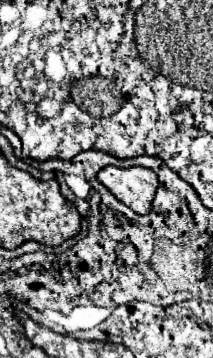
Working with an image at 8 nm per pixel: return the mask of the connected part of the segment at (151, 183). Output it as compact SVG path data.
M106 166L97 174L102 182L122 204L130 206L136 214L148 214L158 188L158 178L148 168L116 168Z

